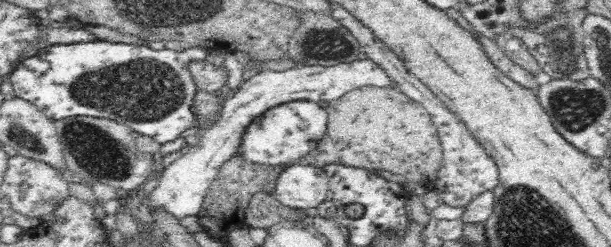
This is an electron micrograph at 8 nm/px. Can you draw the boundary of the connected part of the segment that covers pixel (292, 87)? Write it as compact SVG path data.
M370 58L334 66L304 65L282 72L261 70L241 83L232 97L222 103L223 107L212 126L199 134L196 146L191 146L186 154L164 168L159 183L148 198L149 207L143 207L141 212L152 218L160 211L177 219L196 216L220 166L239 152L248 125L267 110L291 101L334 101L360 86L393 85L390 77Z

